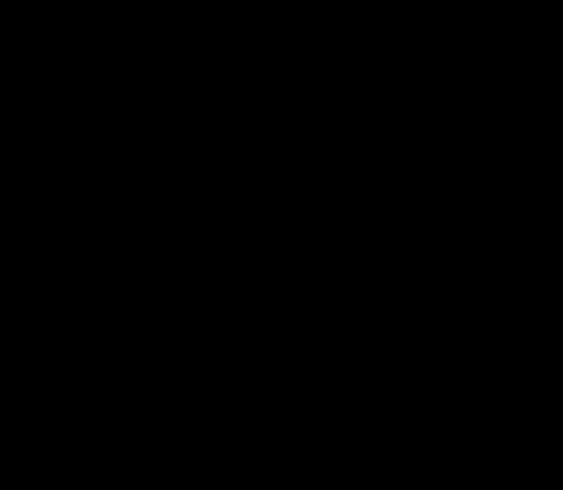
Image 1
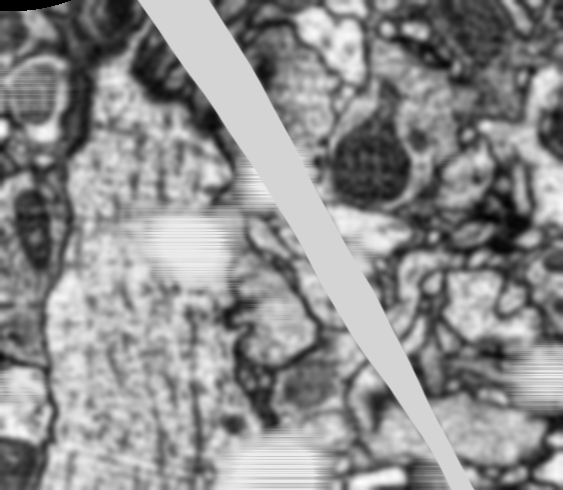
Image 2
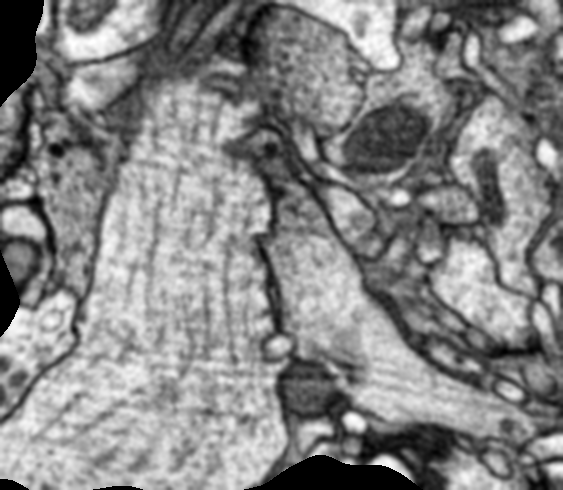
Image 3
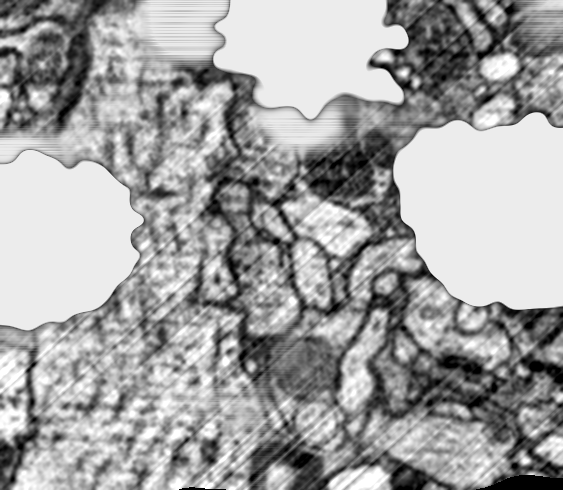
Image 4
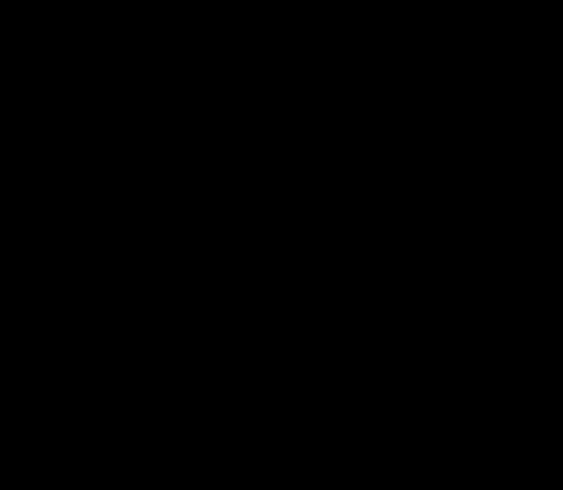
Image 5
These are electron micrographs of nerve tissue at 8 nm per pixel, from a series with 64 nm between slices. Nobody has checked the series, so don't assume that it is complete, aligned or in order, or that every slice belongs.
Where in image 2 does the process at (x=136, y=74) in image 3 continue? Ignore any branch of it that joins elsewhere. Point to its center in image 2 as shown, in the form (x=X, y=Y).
(x=43, y=161)

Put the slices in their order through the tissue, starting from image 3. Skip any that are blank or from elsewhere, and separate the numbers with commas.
3, 2, 4

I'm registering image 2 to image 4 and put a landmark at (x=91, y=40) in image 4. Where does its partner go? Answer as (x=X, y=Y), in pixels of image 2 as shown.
(x=82, y=74)

